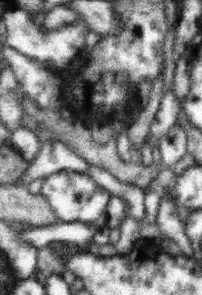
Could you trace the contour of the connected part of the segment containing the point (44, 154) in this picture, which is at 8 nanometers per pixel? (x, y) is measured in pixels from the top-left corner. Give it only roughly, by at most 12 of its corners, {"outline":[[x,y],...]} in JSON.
{"outline":[[54,141],[40,145],[21,185],[65,169],[85,173],[89,163]]}

